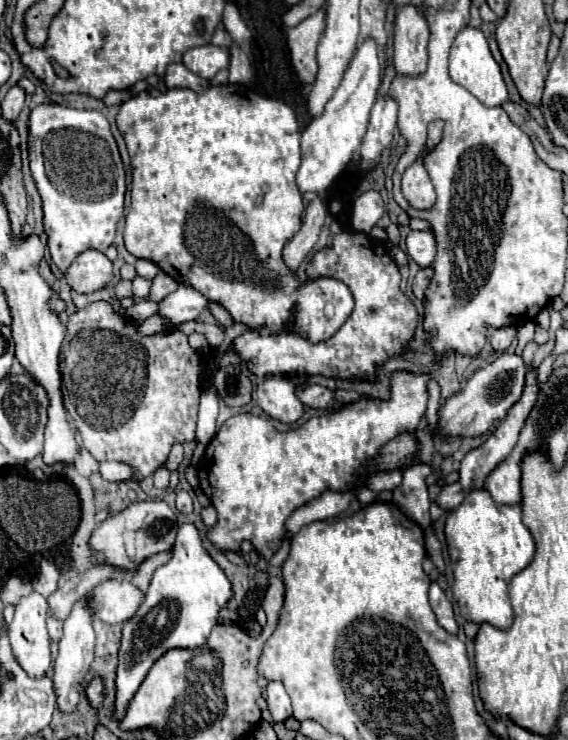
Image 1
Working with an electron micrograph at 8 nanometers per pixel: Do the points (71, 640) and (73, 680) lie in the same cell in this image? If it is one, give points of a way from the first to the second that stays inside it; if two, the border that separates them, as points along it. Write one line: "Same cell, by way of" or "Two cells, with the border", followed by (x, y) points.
Same cell, by way of (68, 661)

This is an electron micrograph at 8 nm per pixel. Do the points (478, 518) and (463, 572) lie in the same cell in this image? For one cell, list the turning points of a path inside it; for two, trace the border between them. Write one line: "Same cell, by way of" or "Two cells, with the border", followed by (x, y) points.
Same cell, by way of (471, 542)

